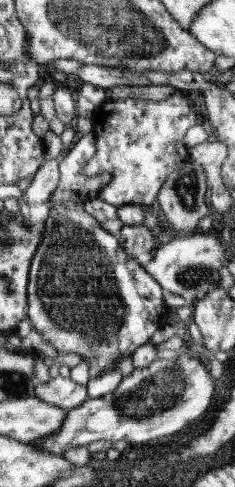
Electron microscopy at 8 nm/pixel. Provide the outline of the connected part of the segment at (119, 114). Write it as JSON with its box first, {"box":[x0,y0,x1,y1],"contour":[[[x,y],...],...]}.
{"box":[82,90,198,206],"contour":[[[174,90],[165,100],[152,101],[134,97],[106,100],[95,117],[95,157],[82,169],[86,176],[110,172],[111,180],[100,190],[98,201],[120,206],[142,204],[150,206],[157,201],[169,175],[184,167],[188,151],[182,137],[196,125],[198,117],[182,97],[184,91]]]}

